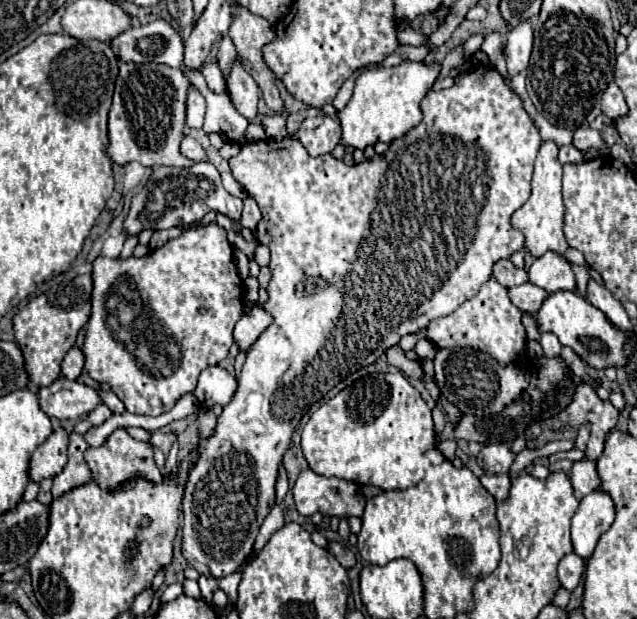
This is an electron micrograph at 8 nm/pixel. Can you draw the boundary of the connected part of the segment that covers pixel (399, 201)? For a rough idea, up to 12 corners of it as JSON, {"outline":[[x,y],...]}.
{"outline":[[478,66],[346,166],[230,160],[274,324],[184,484],[228,576],[294,428],[524,246],[542,144]]}

